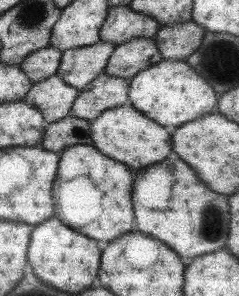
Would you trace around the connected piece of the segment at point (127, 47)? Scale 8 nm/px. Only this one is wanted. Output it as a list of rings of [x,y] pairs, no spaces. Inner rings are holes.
[[[132,37],[113,48],[112,54],[104,67],[103,72],[108,76],[132,80],[140,69],[144,69],[161,59],[160,51],[155,42],[148,37]]]

